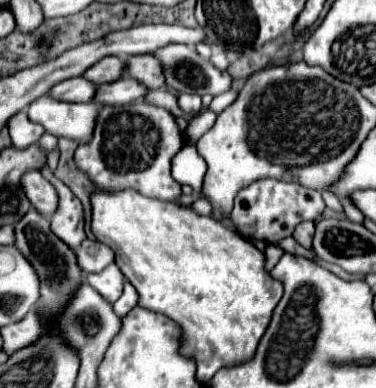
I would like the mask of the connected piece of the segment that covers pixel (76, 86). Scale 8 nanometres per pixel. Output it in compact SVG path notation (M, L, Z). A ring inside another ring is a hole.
M79 76L55 84L49 94L55 100L63 100L63 102L91 102L95 90L97 90L95 84L89 84L85 78Z

